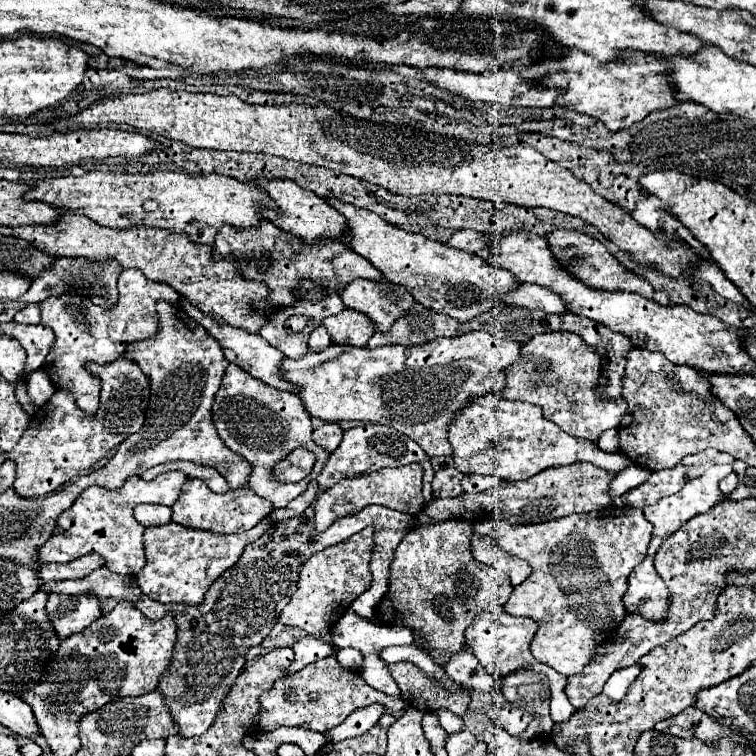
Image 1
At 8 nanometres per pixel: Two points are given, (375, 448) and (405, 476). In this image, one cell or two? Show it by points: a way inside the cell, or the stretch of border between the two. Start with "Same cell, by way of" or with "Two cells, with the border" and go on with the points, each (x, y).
Two cells, with the border (335, 485), (338, 481), (348, 477), (354, 478), (360, 475), (375, 473), (383, 468), (396, 468), (419, 463), (423, 469), (423, 498), (427, 502)

